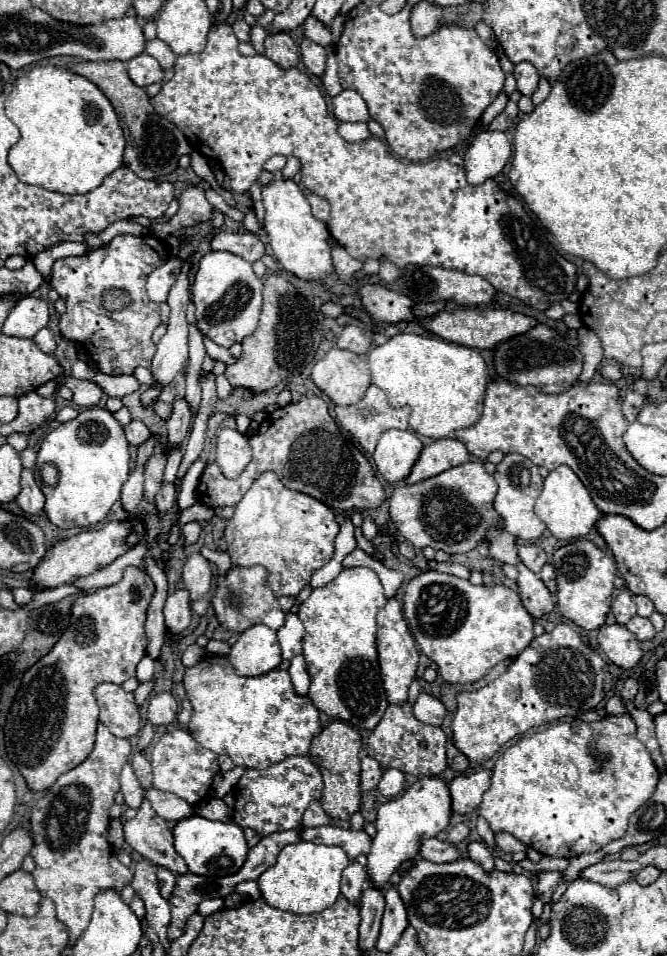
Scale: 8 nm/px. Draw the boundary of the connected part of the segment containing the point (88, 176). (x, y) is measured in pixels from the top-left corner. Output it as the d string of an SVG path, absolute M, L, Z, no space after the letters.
M38 66L16 80L12 94L6 98L6 116L18 126L20 140L8 152L8 164L24 184L34 184L60 194L86 194L102 184L102 180L124 166L124 134L116 112L102 90L66 68Z

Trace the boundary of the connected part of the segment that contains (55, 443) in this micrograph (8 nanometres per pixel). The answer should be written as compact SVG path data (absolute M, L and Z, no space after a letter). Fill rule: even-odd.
M106 408L82 410L74 420L64 422L56 430L52 430L42 440L42 446L38 450L34 474L36 474L36 482L38 482L40 490L46 496L44 512L48 516L48 520L54 526L64 528L64 530L68 530L68 528L90 528L90 526L104 522L104 518L110 514L112 504L120 498L120 486L126 482L128 470L130 470L130 452L128 452L128 442L126 442L122 426L112 418L112 414ZM44 464L52 464L58 472L54 486L42 482L42 466Z

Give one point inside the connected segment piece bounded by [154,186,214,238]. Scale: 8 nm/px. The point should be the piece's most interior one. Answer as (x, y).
(194, 208)

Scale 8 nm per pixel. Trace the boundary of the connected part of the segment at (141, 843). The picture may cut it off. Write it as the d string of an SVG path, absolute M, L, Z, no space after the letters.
M146 798L140 804L138 814L124 822L124 838L136 852L156 866L164 866L174 874L188 872L186 862L174 850L172 830L166 826L166 820L154 812Z

